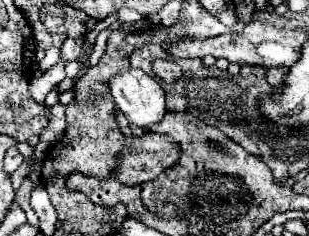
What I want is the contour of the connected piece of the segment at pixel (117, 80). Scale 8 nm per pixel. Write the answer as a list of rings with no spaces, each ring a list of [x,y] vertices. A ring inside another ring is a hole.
[[[131,68],[109,80],[109,92],[127,120],[139,128],[149,128],[165,116],[163,88],[143,70]]]

